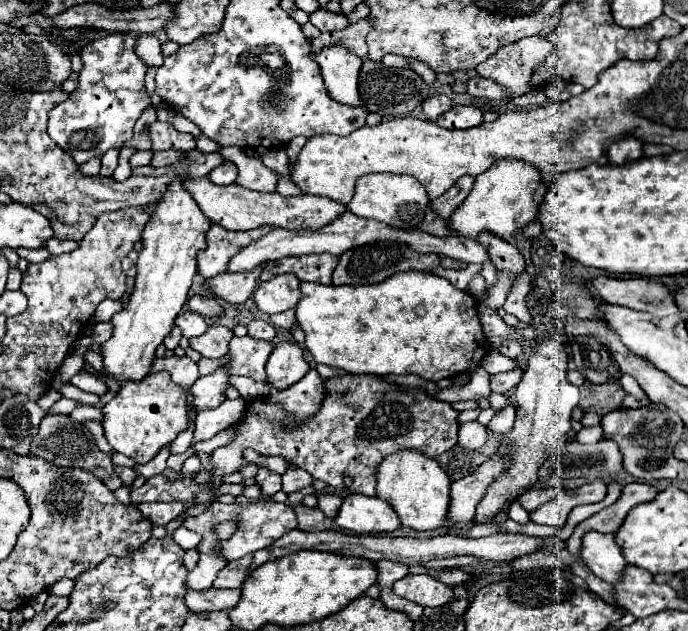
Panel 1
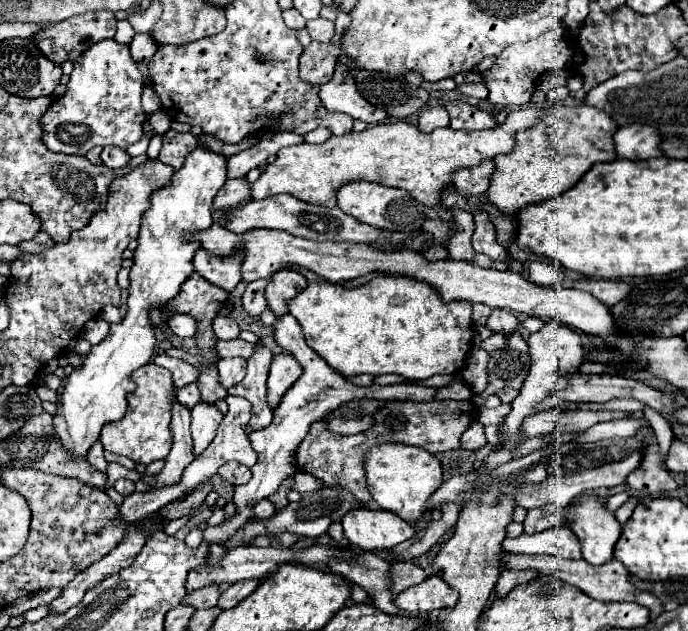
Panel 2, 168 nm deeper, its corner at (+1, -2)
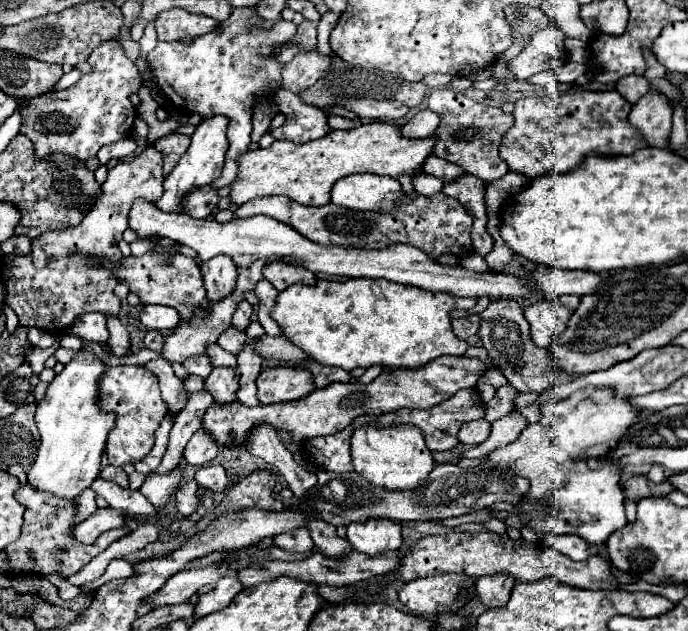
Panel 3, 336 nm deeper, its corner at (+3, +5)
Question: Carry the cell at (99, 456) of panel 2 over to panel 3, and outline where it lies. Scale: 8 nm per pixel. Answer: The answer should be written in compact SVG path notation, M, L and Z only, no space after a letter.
M98 477L93 482L93 492L101 498L107 500L107 504L111 508L117 508L129 516L147 516L147 518L157 518L155 508L151 508L151 502L147 502L143 498L143 494L139 490L129 490L129 488L121 488L113 482L107 482L103 478Z

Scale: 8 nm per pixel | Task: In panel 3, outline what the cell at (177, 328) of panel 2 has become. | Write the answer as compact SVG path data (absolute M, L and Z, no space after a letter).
M147 304L143 306L139 320L145 328L149 330L173 330L179 322L179 314L171 306L161 306L161 304Z

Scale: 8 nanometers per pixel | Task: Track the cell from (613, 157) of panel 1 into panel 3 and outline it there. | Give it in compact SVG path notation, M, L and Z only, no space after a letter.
M647 92L631 110L629 122L645 136L651 146L667 148L667 136L671 132L671 106L661 92Z

